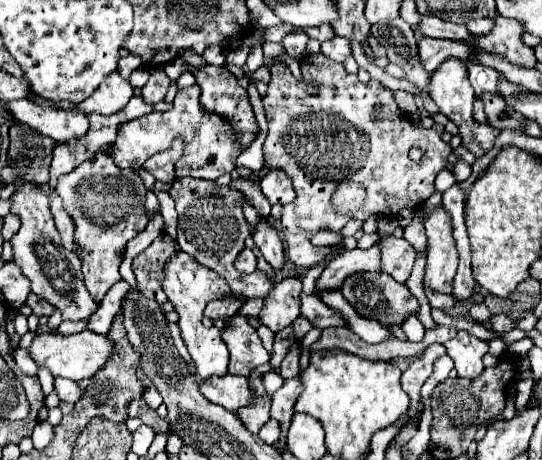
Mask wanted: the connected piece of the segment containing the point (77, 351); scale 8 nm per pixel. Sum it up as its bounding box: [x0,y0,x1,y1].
[29,331,113,381]

